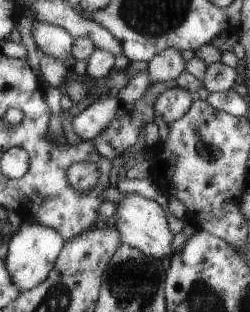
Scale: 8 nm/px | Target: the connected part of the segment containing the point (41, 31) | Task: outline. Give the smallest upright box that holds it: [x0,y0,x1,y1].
[33,21,75,64]

